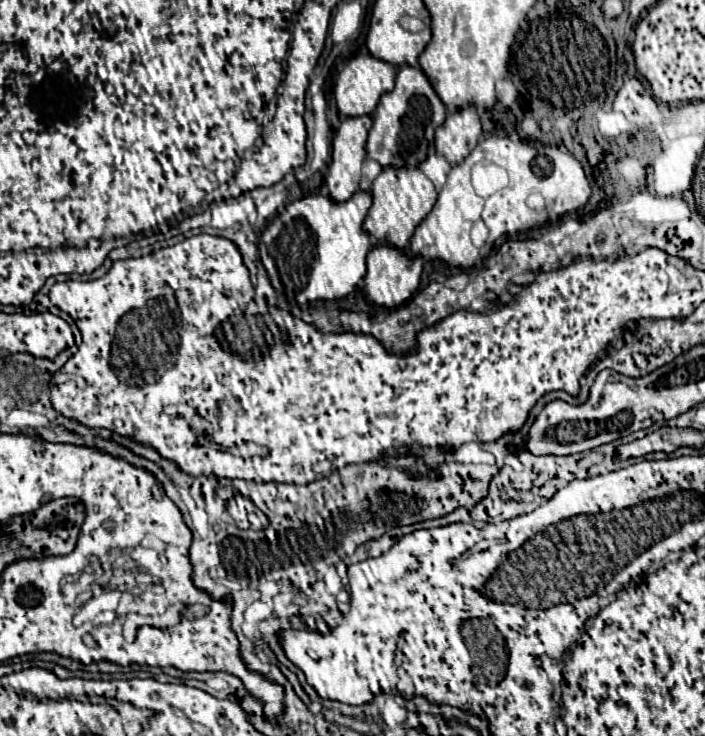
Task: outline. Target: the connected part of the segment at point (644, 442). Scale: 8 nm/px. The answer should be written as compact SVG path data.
M646 435L642 439L636 439L632 443L626 443L622 447L618 447L618 459L628 459L628 457L642 457L642 455L648 455L652 451L658 451L656 449L656 443Z

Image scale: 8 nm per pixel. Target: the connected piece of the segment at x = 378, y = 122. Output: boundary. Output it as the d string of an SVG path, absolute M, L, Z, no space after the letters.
M402 65L398 69L394 89L384 93L374 109L374 123L366 143L368 157L376 159L382 167L418 167L428 157L434 141L434 131L438 129L438 123L442 123L442 119L446 119L446 107L432 89L426 73L420 67Z

